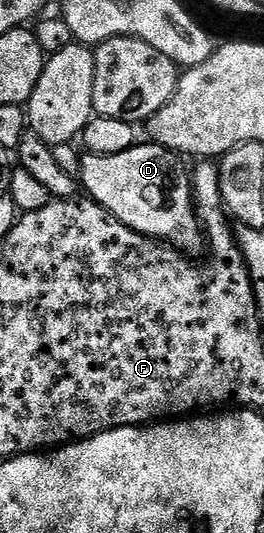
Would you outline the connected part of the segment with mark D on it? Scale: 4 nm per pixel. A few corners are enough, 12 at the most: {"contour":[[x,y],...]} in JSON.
{"contour":[[154,142],[82,156],[91,200],[125,226],[193,253],[193,180]]}

